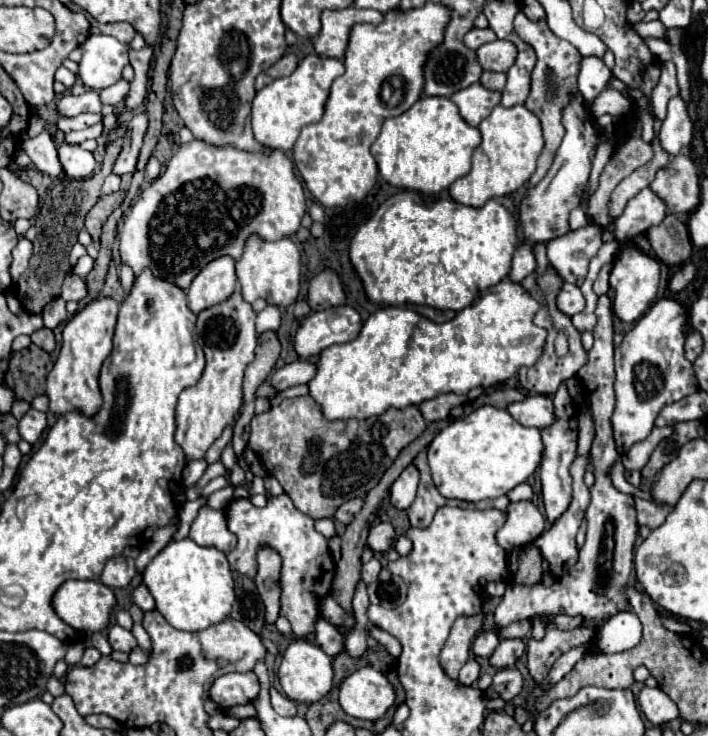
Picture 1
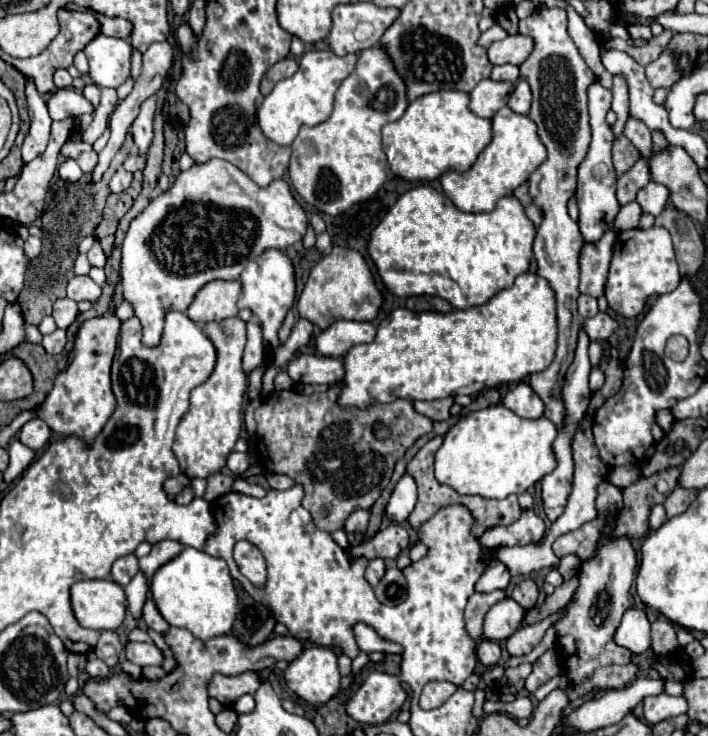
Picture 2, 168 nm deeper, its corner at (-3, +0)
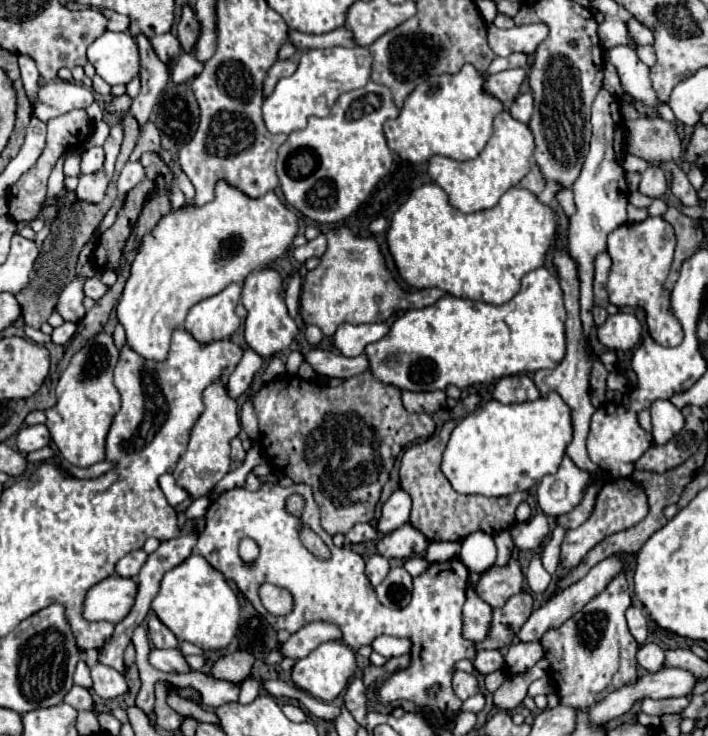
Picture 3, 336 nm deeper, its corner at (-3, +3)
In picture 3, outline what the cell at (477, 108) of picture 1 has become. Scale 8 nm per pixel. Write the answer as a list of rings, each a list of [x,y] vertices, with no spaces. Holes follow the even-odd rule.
[[[509,69],[485,77],[485,91],[497,97],[501,103],[511,103],[519,95],[519,87],[525,79],[525,69]]]

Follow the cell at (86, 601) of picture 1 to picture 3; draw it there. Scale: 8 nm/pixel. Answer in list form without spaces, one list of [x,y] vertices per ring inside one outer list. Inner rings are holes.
[[[111,575],[85,593],[83,617],[87,621],[109,621],[117,625],[131,611],[135,595],[137,583],[133,579]]]

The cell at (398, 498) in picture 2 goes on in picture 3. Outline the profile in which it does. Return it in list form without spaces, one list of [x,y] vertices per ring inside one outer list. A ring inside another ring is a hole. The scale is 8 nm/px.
[[[397,489],[387,503],[383,505],[381,519],[377,521],[377,529],[385,535],[387,531],[395,531],[395,527],[401,527],[409,523],[409,511],[411,511],[411,497],[407,491]]]

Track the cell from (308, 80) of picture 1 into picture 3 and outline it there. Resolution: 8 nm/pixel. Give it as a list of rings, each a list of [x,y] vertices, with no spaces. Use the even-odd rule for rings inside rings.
[[[331,47],[309,49],[301,55],[299,67],[291,77],[279,79],[275,91],[263,101],[263,119],[269,133],[285,133],[303,129],[311,115],[327,117],[337,97],[345,91],[365,87],[371,75],[371,55],[365,47]]]

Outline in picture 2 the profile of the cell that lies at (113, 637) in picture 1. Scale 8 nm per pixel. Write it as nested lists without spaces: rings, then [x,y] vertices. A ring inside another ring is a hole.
[[[129,642],[125,648],[125,656],[129,662],[139,666],[161,666],[163,652],[153,642]]]

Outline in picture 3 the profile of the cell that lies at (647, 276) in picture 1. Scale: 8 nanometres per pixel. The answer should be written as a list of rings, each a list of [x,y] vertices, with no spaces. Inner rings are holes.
[[[649,217],[641,223],[625,223],[617,227],[607,239],[607,253],[613,259],[607,281],[609,301],[617,307],[641,305],[646,312],[651,337],[663,347],[677,347],[684,337],[679,321],[669,311],[669,291],[665,289],[665,279],[673,261],[673,249],[675,233],[663,217]]]

